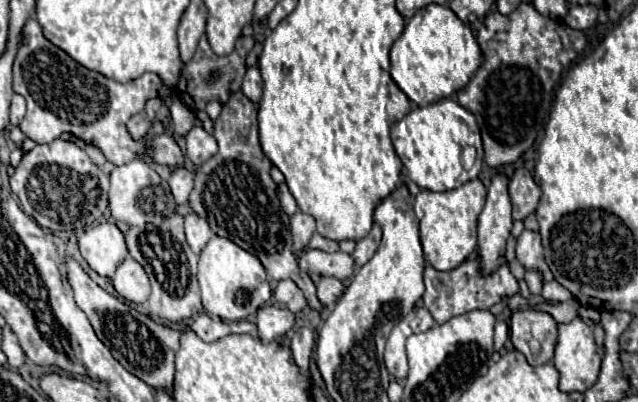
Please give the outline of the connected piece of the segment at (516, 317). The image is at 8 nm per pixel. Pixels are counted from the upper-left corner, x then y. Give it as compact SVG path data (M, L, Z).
M519 310L511 316L509 338L531 366L541 366L553 358L557 322L541 310Z

